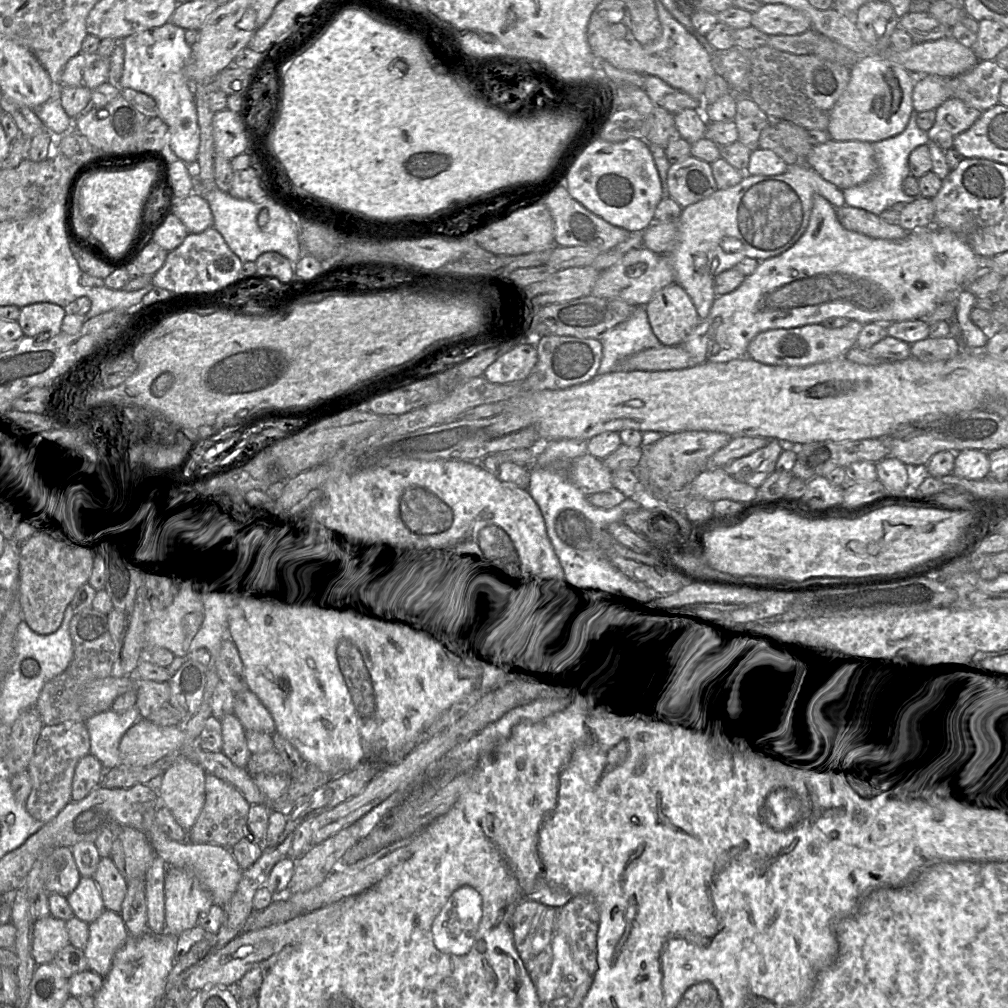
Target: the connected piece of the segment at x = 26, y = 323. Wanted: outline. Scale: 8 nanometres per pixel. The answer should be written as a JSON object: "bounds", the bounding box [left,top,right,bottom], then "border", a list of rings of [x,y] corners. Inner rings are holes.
{"bounds":[17,302,65,342],"border":[[[48,302],[34,303],[20,309],[17,322],[24,336],[37,342],[37,338],[44,332],[49,333],[50,338],[58,335],[65,315],[65,309],[59,305]]]}

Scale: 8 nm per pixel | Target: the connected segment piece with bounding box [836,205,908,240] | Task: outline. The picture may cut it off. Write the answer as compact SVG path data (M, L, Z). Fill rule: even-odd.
M843 205L836 208L836 214L845 229L872 238L900 240L908 234L898 224L889 224L880 216L860 208Z

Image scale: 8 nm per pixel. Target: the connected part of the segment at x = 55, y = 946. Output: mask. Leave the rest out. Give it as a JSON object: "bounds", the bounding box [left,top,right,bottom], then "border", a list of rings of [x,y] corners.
{"bounds":[32,916,69,965],"border":[[[53,916],[35,920],[32,956],[37,965],[52,962],[55,955],[69,944],[66,921]]]}

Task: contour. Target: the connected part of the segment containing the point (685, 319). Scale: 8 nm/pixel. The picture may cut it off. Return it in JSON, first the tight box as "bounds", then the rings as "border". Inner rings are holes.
{"bounds":[644,282,700,346],"border":[[[676,282],[656,292],[644,307],[651,329],[663,346],[682,345],[700,322],[690,297]]]}

